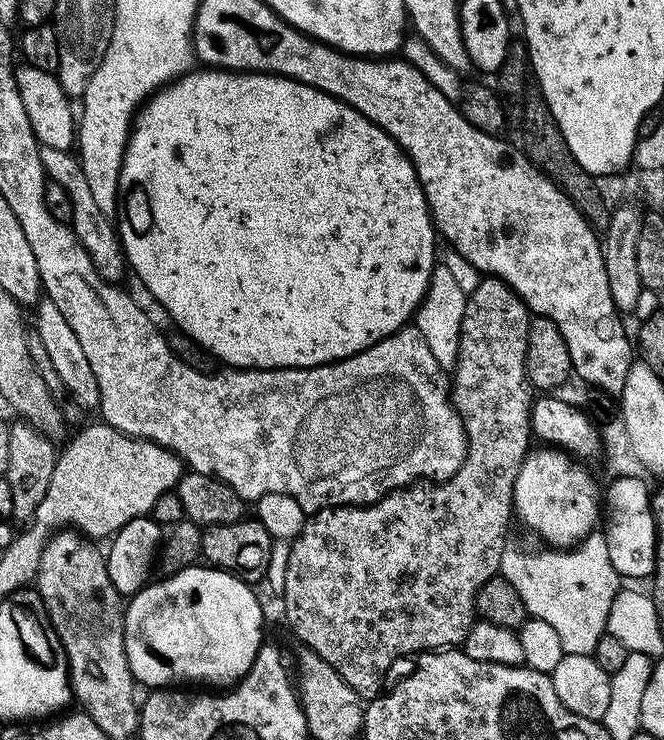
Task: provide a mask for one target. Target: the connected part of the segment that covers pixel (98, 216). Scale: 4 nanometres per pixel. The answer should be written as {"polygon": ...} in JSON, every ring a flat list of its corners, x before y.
{"polygon":[[41,147,40,161,44,167,45,177,58,182,58,186,62,186,62,190,66,190,72,203,72,219,70,221,72,233,79,238,80,245,86,250,86,254,90,254,100,277,109,282,120,282,124,272,126,273,124,251,120,247,113,223,109,217,102,214,102,210,98,210,98,201,93,197,90,185,86,183,86,174,82,170,79,159,69,150]]}

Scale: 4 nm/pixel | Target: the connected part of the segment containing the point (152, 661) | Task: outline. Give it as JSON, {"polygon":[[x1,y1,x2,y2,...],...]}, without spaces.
{"polygon":[[191,566,183,568,181,572,174,573,172,576,164,576,163,578,159,578,160,580,153,579,151,582,144,585,143,588,140,589,139,592,136,593,135,596,131,597,127,601,126,604,126,611,124,613,124,645,126,646,126,658,128,659,128,665,130,666,130,670,132,671,133,677,137,681,142,683,146,683,152,690,158,688,167,688,169,686,204,686,200,684,228,684,224,686,232,686,235,685,237,682,243,680,245,674,250,670,250,666,254,662,254,658,258,654,258,650,260,649,261,644,265,643,266,636,264,636,264,612,260,609,260,600,258,597,255,596,253,585,244,583,243,580,240,579,239,575,233,574,231,572,225,572,215,566,203,566,204,568,198,568,199,566]]}

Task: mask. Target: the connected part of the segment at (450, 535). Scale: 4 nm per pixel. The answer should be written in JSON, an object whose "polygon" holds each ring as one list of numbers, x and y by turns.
{"polygon":[[484,276,478,282,478,290,467,293,456,365,450,376,450,391,452,404,456,408,456,413,462,418,468,435,468,457,464,459,464,465,449,480,409,484,407,488,389,492,372,504,321,508,319,512,313,512,305,519,304,528,296,535,296,539,291,541,289,548,292,549,289,550,288,561,284,564,284,616,288,619,289,626,296,631,297,638,301,640,299,643,311,648,326,662,330,662,334,670,338,670,338,674,342,674,345,682,359,694,361,701,375,700,381,695,385,687,384,675,391,670,395,660,400,660,403,656,412,658,429,650,452,650,463,645,466,634,470,634,473,623,477,619,475,596,482,589,483,584,500,571,503,552,509,543,508,527,511,526,512,520,514,524,512,487,518,478,520,467,529,456,528,443,533,443,534,440,532,435,534,389,528,382,526,370,529,319,530,313,528,307,524,305,524,299,497,276]]}

